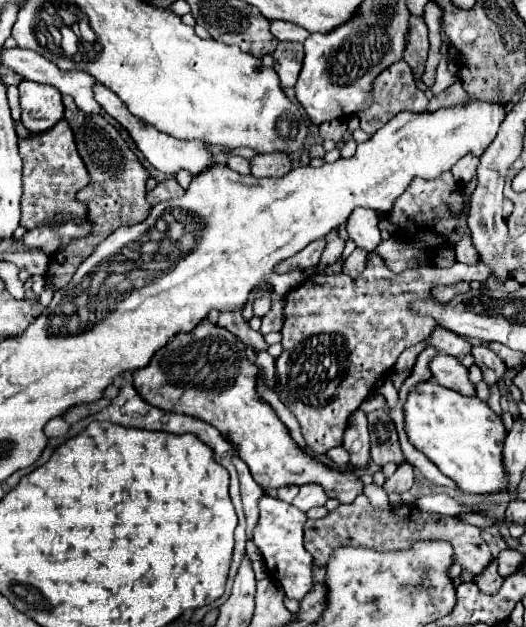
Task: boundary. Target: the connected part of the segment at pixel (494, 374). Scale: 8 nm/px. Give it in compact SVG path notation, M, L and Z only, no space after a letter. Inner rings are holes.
M474 345L472 355L476 359L476 365L482 369L484 381L488 385L498 385L498 383L504 381L508 369L506 369L506 365L500 361L500 357L496 353L492 353L486 345Z

